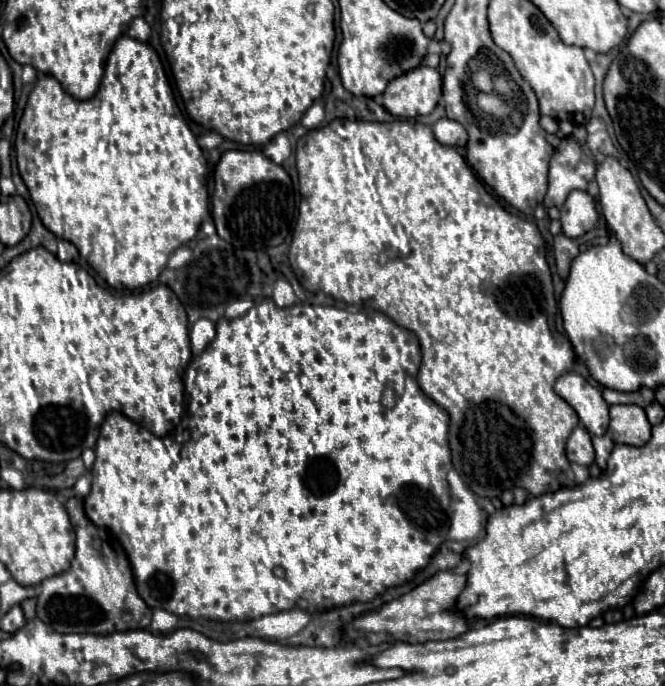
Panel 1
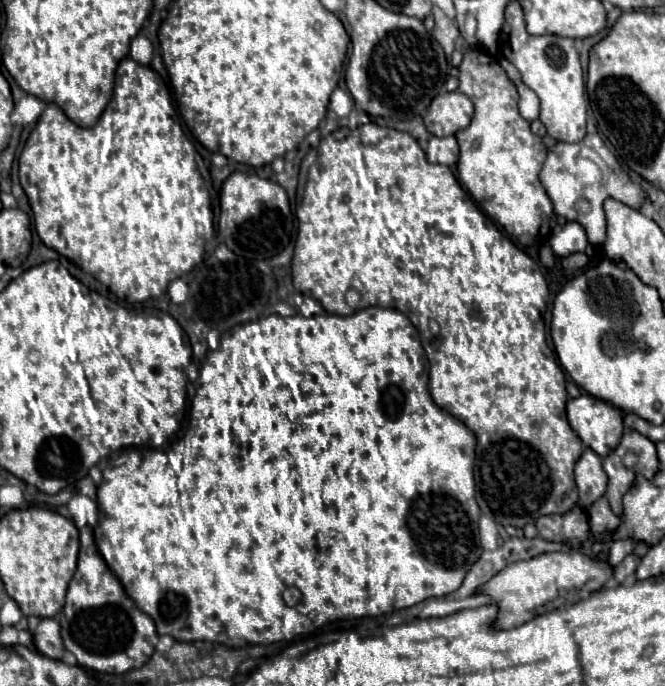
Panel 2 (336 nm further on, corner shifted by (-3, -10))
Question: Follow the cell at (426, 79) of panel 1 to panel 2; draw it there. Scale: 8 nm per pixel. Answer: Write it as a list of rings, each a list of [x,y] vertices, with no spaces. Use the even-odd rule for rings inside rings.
[[[461,92],[437,96],[425,114],[425,126],[433,136],[453,136],[471,122],[473,102]]]

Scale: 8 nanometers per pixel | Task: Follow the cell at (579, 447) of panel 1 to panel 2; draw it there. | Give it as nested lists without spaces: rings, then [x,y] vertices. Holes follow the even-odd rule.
[[[589,448],[583,450],[575,464],[575,484],[579,490],[579,506],[585,510],[605,494],[607,474],[601,466],[601,458]]]

